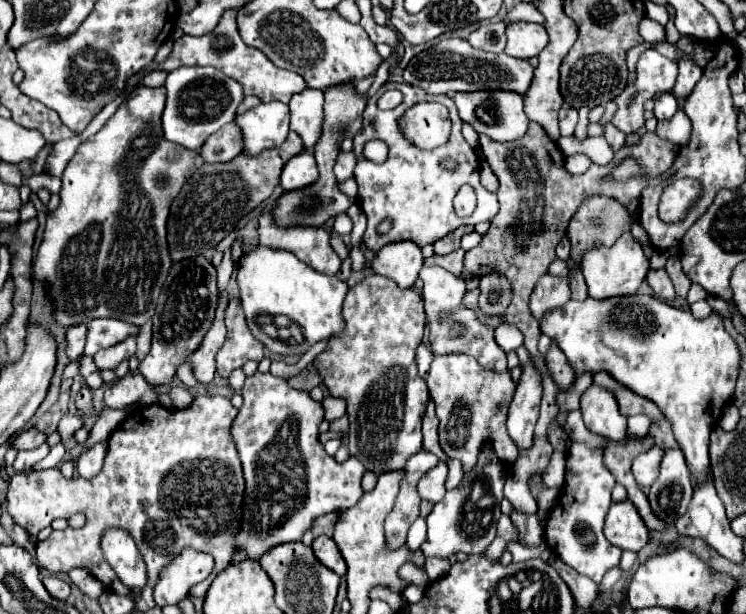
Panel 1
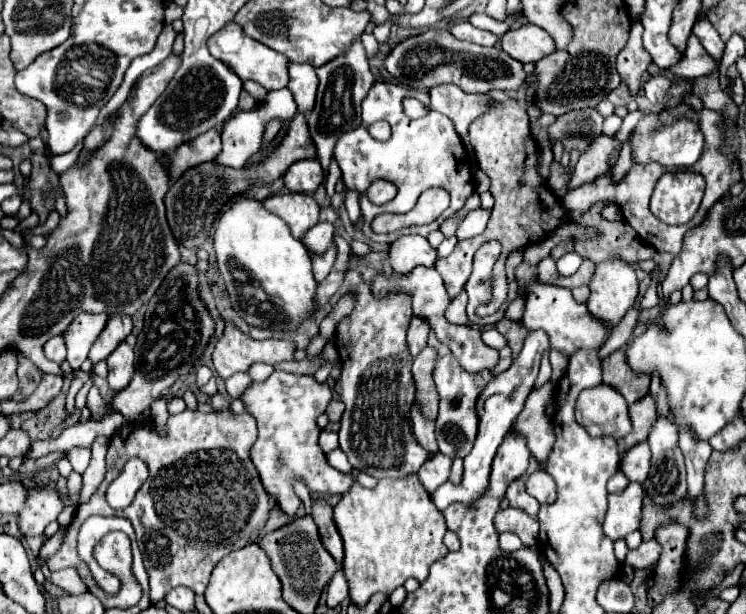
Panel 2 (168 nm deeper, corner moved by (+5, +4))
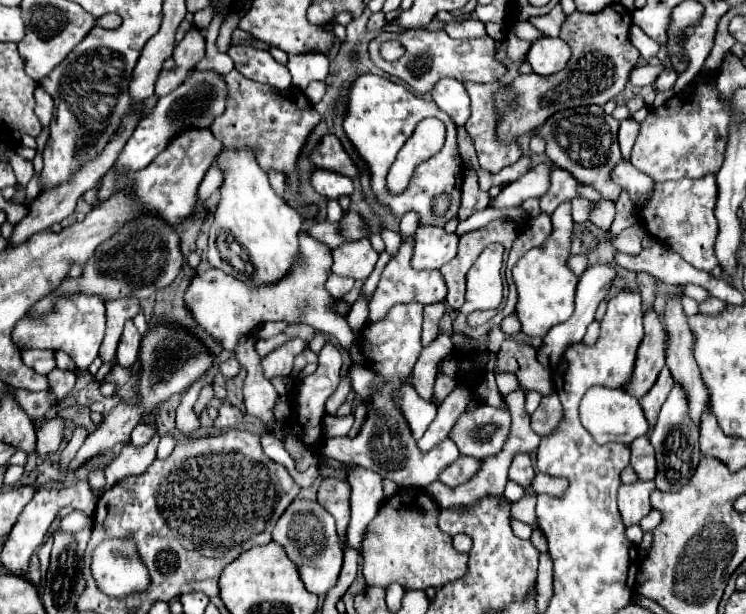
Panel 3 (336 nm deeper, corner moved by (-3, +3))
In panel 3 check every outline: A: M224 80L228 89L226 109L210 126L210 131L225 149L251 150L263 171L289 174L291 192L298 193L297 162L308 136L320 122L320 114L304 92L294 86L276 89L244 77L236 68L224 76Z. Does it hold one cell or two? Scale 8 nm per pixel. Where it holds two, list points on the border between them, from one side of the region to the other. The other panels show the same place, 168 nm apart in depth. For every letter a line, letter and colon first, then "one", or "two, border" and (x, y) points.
A: one

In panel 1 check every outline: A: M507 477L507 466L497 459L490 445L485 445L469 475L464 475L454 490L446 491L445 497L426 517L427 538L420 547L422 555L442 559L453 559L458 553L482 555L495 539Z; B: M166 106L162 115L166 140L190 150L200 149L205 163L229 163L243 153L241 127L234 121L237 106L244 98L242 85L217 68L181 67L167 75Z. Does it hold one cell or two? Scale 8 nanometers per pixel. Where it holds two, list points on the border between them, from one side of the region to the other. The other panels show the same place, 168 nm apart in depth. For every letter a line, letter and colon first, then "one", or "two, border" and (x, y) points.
A: one
B: two, border (233, 121), (229, 121), (217, 129), (200, 146), (200, 149)

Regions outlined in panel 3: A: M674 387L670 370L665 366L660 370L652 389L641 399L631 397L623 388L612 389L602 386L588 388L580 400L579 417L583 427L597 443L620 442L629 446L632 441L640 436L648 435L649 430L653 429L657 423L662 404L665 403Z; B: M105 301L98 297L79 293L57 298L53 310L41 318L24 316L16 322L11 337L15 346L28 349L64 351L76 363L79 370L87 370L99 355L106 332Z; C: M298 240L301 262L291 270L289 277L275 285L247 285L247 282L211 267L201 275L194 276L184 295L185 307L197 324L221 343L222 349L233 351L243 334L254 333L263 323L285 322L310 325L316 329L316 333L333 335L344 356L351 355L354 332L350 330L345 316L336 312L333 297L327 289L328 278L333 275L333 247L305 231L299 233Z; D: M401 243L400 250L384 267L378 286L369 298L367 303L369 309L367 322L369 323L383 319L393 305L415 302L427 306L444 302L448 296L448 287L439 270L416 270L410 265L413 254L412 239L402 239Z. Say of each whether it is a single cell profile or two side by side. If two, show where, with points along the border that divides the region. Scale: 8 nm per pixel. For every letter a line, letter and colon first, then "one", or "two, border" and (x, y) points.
A: two, border (639, 399), (638, 402), (647, 420), (649, 429)
B: one
C: one
D: one

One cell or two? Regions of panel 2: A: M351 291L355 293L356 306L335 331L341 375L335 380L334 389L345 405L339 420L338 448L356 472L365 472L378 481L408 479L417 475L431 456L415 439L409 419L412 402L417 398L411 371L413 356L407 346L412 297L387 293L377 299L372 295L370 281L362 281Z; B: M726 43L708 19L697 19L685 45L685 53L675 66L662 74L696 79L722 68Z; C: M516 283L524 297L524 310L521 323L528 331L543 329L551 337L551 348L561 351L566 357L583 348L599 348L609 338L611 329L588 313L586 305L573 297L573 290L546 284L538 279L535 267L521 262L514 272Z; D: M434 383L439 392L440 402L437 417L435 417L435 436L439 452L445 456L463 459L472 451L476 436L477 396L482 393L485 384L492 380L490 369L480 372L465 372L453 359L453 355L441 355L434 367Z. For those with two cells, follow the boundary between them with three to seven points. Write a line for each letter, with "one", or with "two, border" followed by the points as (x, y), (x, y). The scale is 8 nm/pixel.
A: one
B: two, border (692, 31), (704, 50), (720, 68)
C: one
D: one

